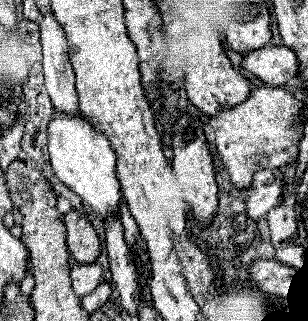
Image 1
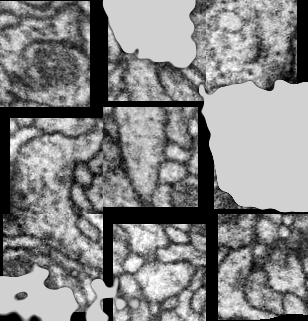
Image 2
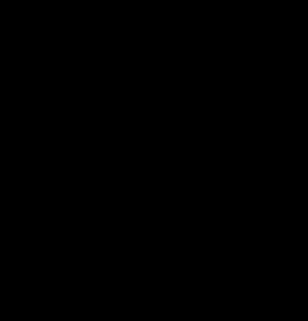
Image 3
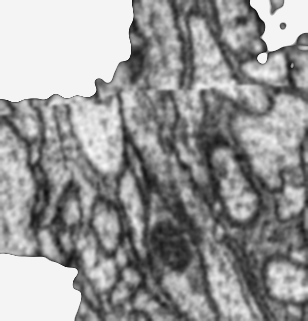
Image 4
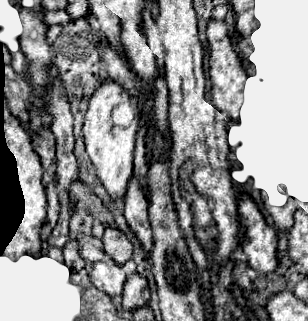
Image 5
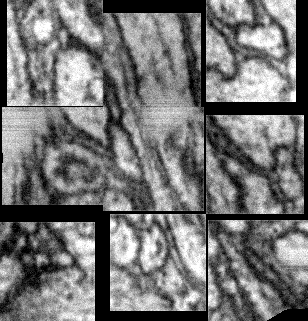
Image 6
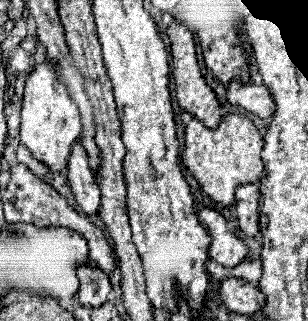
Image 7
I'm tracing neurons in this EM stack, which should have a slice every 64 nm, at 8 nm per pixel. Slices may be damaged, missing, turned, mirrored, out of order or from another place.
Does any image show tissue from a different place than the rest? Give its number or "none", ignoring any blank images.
2

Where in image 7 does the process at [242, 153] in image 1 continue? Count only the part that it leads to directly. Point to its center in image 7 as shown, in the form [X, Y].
[222, 159]

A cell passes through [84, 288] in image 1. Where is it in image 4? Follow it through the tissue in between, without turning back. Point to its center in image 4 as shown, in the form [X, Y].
[103, 273]

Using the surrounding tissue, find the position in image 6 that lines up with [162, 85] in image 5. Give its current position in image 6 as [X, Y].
[124, 62]

